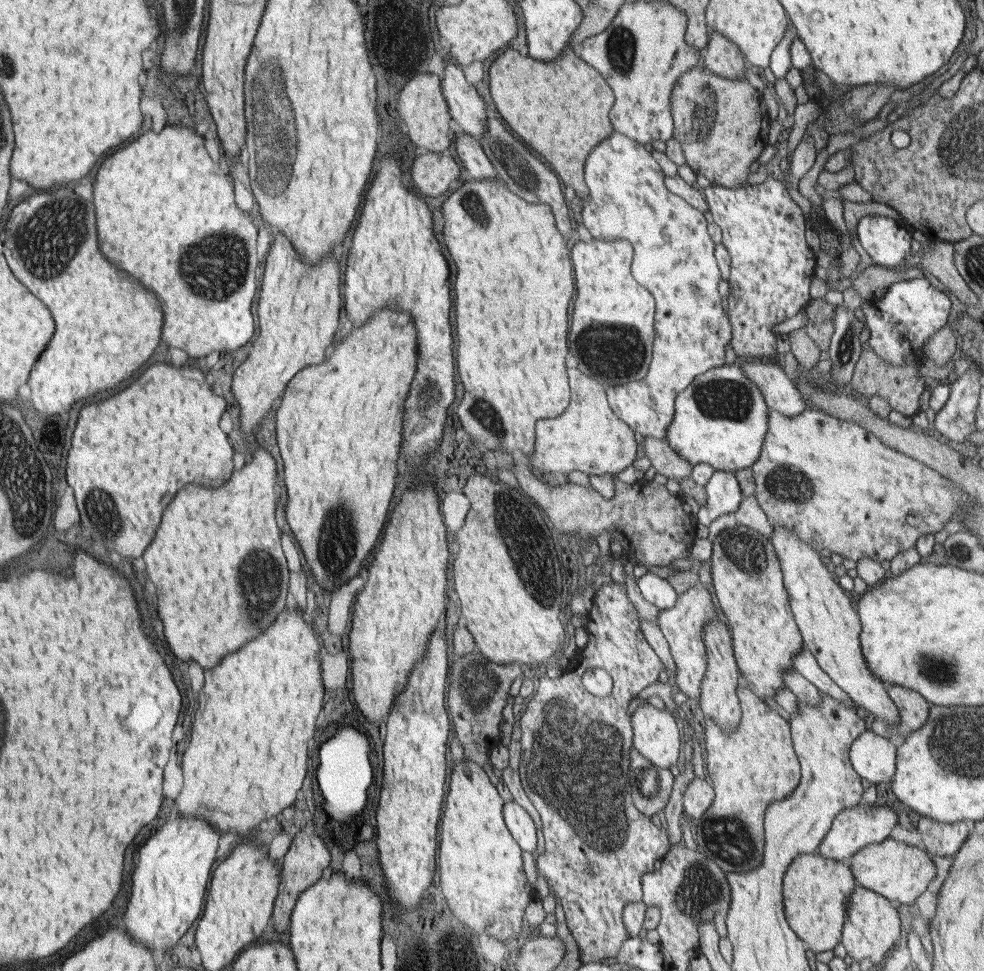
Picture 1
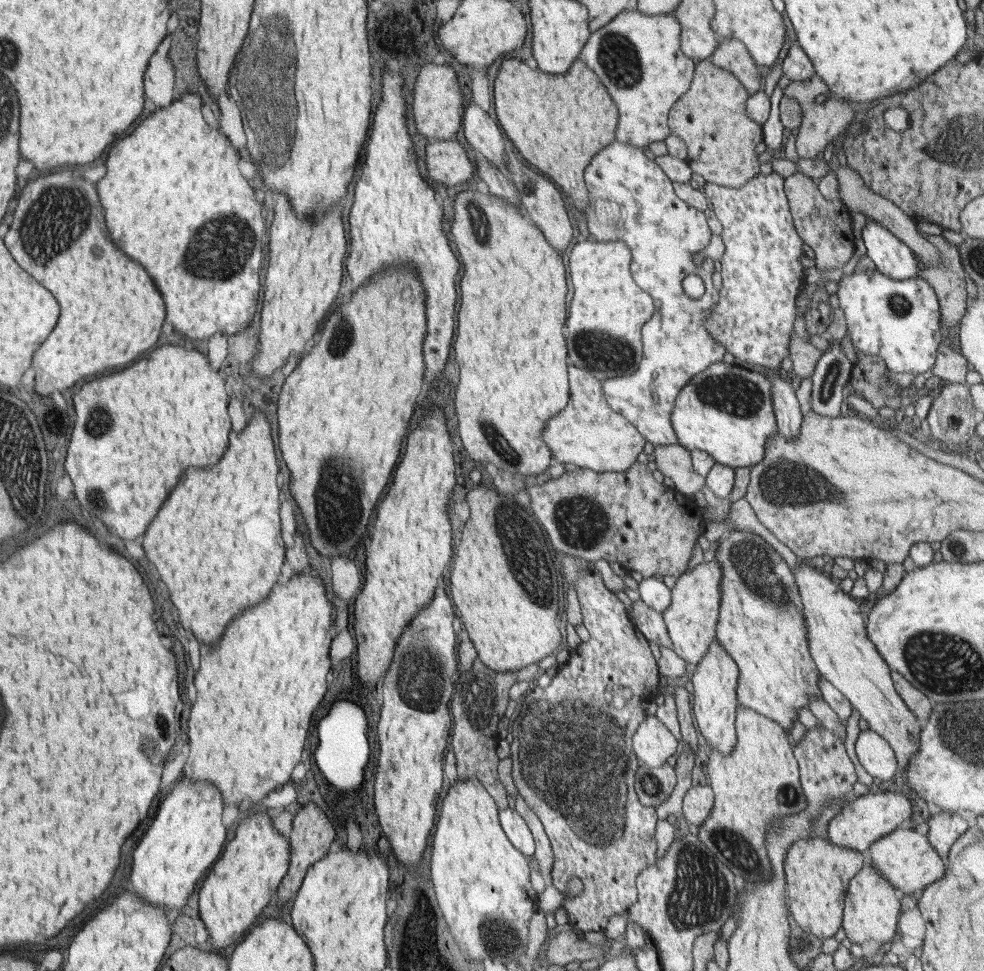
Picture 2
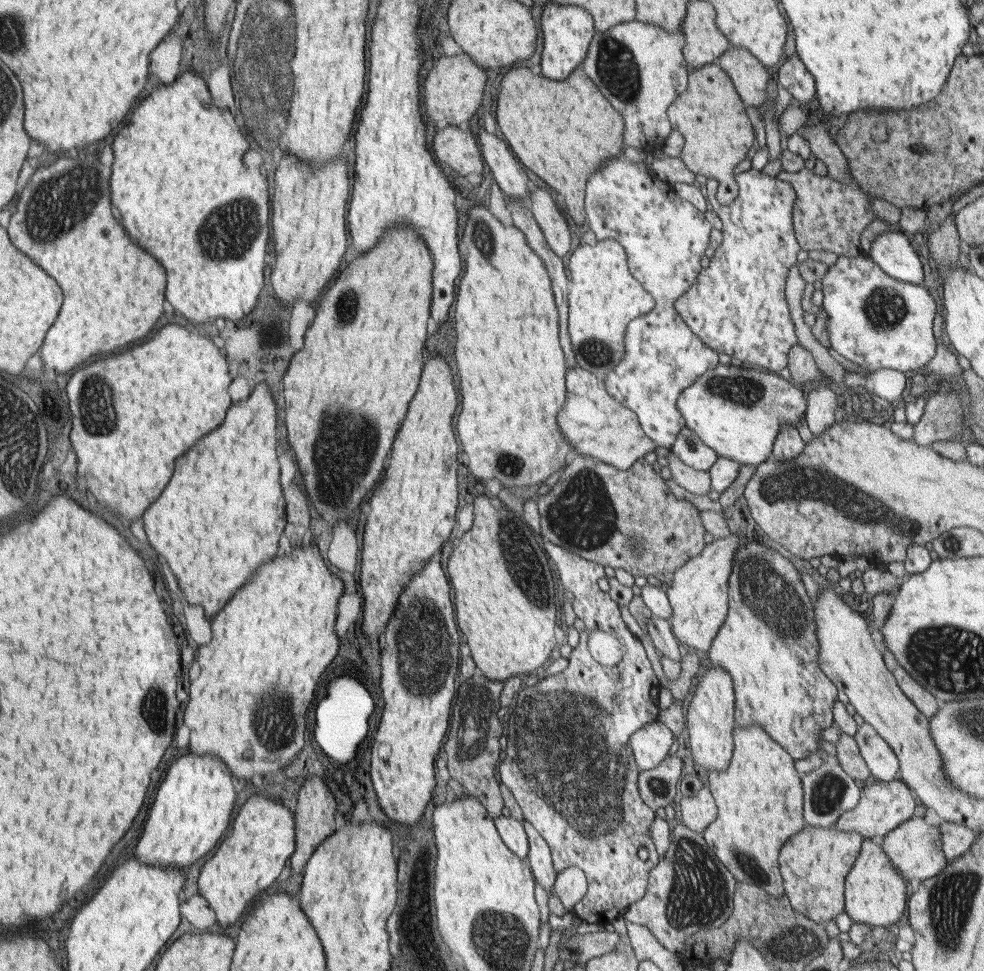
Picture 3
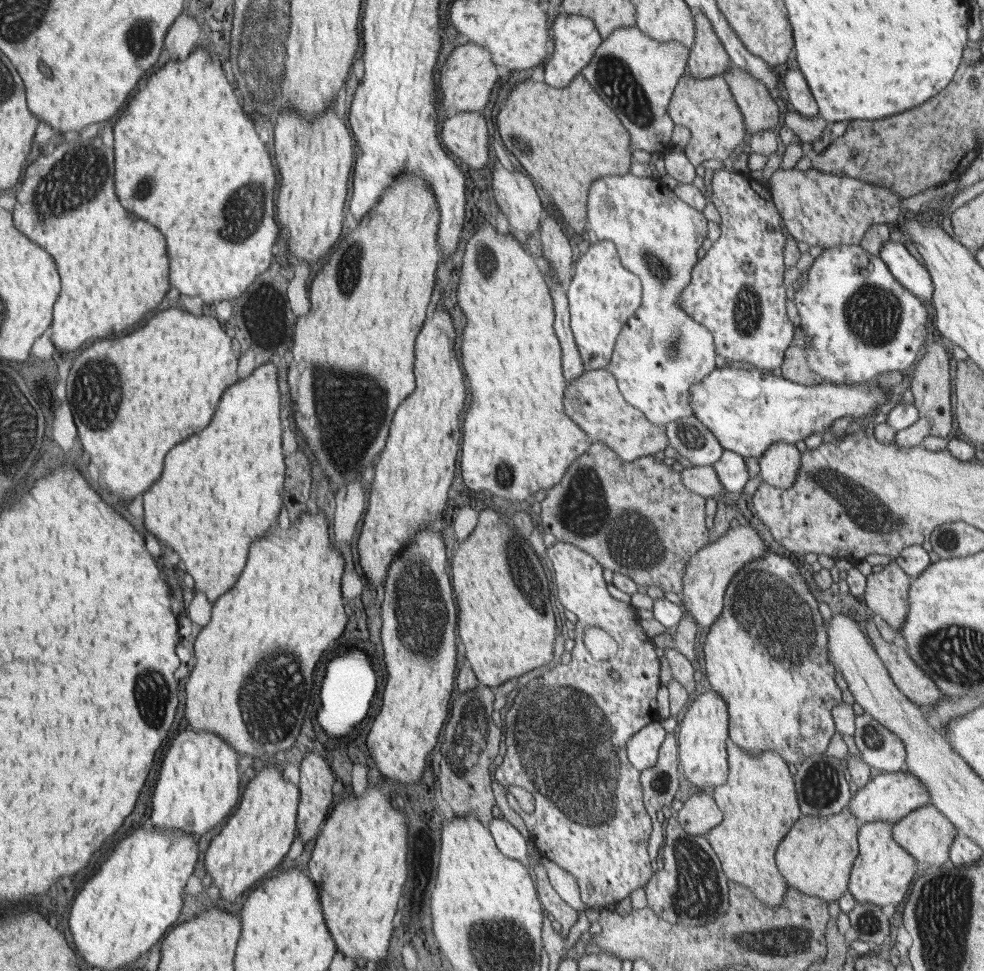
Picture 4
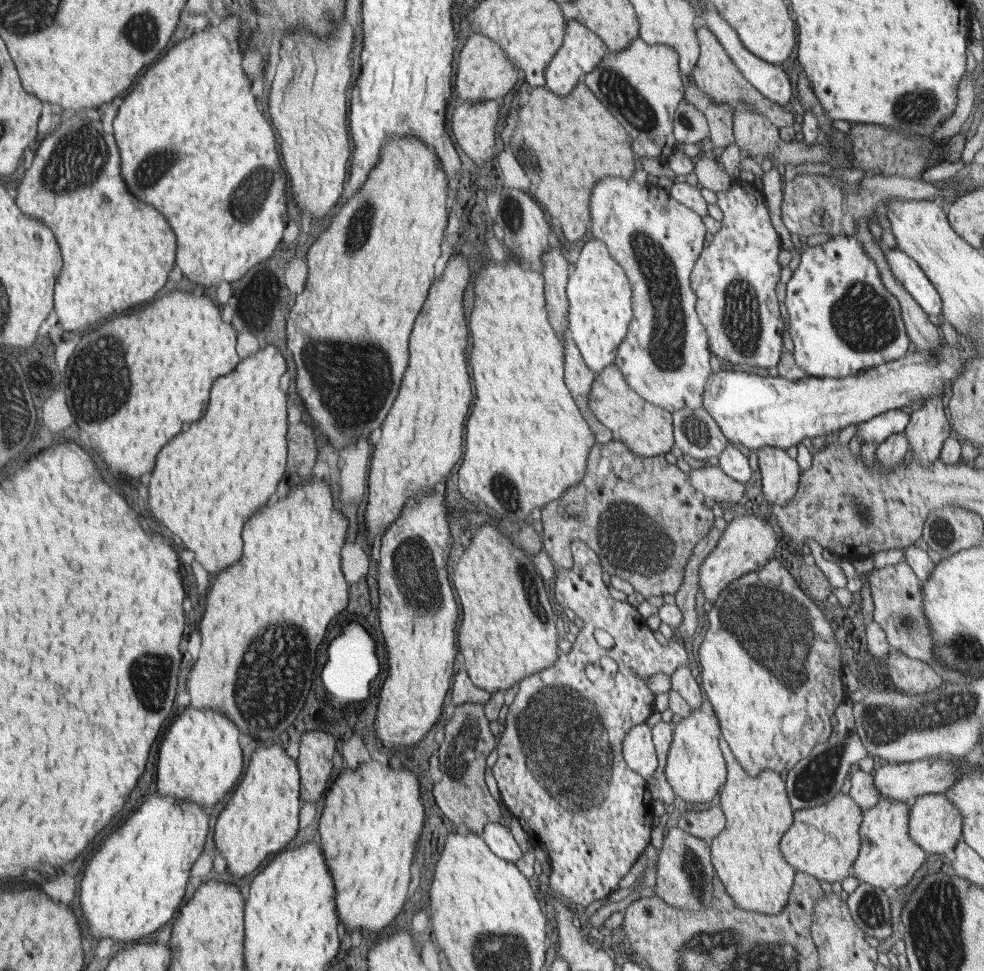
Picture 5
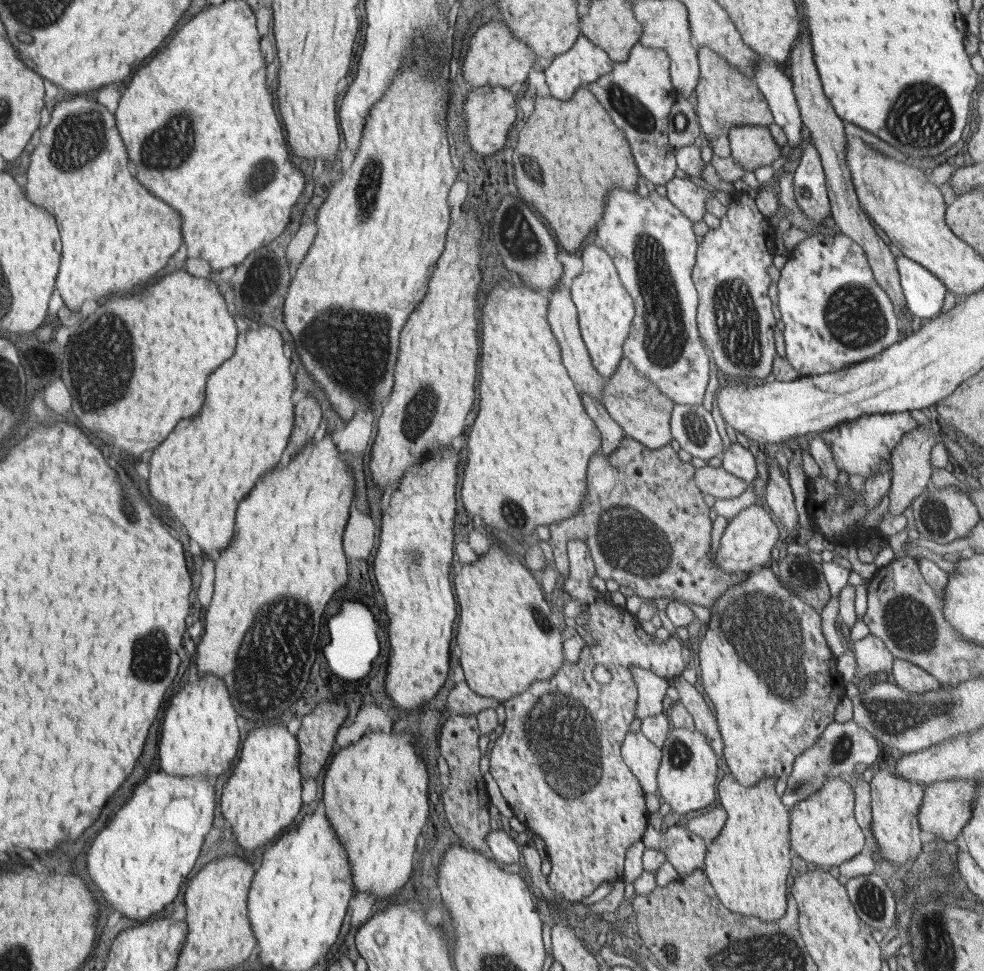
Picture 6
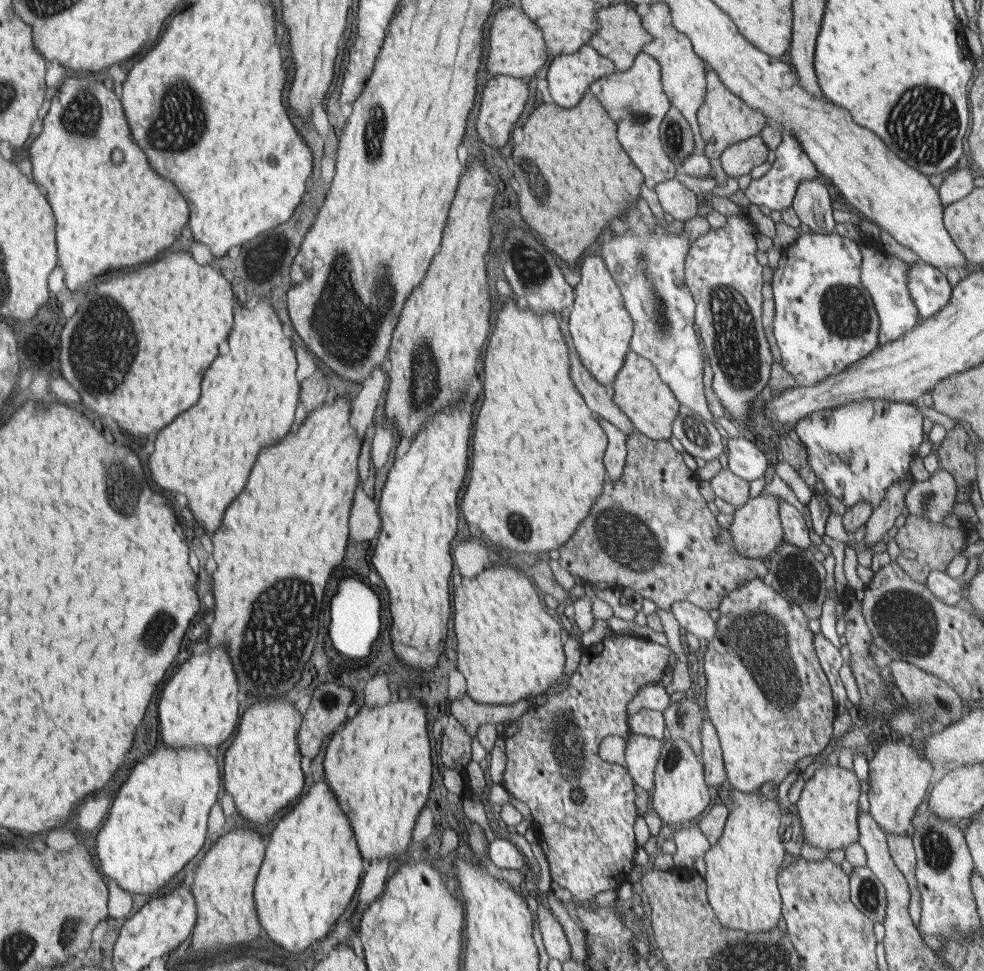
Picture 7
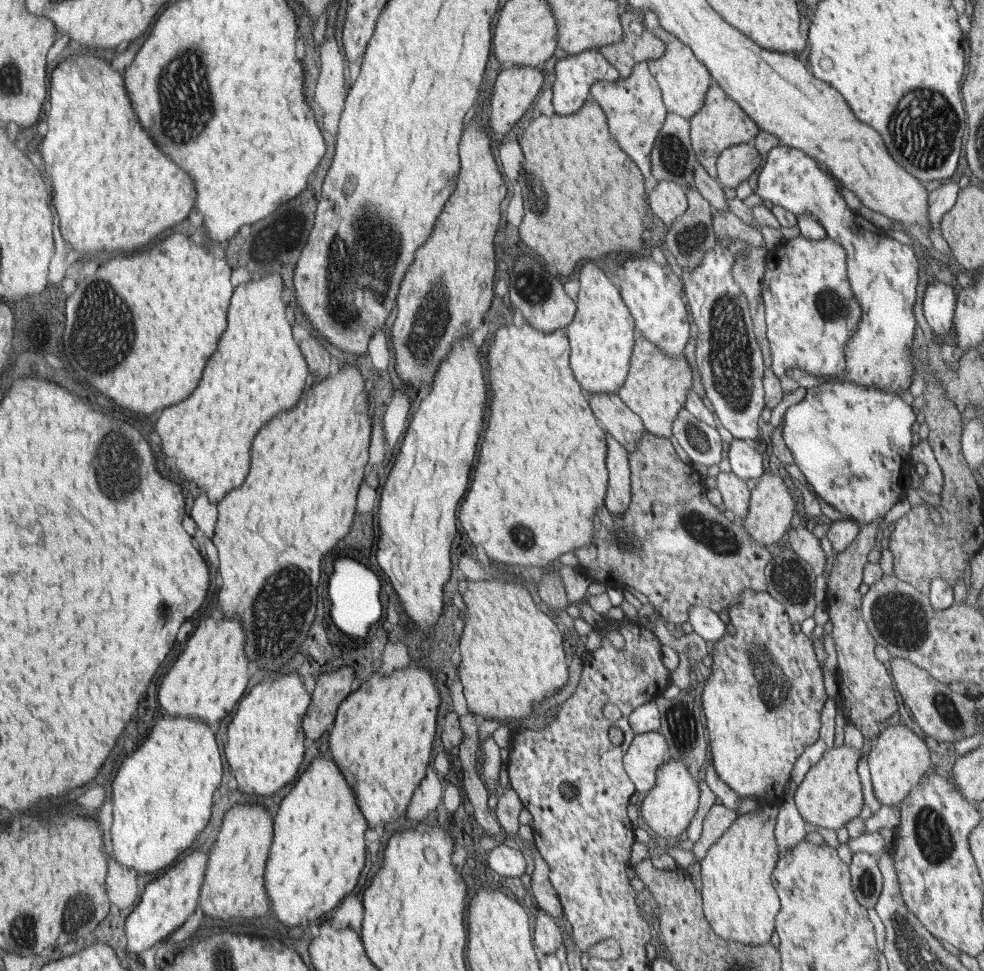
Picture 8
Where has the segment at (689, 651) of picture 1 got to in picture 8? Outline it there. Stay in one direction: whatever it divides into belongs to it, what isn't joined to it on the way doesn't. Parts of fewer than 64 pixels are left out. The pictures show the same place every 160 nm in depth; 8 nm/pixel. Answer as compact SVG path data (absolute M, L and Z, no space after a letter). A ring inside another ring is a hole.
M772 472L760 476L758 484L752 489L748 516L746 516L746 520L740 521L740 523L758 544L776 549L778 541L790 528L796 503L788 489L790 489L789 481Z

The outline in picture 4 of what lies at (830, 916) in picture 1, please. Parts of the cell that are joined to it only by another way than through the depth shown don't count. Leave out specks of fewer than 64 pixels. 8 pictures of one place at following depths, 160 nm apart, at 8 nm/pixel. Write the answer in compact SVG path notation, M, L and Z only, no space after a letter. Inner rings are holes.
M848 806L844 807L838 814L828 816L805 816L802 815L789 830L789 833L782 839L778 846L775 858L778 871L788 883L788 888L796 889L804 895L816 897L828 903L838 901L849 884L852 874L852 866L859 856L858 831L860 822L849 811Z

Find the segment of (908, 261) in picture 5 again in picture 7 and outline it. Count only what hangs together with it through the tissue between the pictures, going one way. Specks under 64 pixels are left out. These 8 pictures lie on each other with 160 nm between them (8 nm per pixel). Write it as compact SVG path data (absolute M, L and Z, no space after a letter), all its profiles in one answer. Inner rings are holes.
M917 261L909 264L907 287L920 316L930 318L951 299L953 291L943 270Z

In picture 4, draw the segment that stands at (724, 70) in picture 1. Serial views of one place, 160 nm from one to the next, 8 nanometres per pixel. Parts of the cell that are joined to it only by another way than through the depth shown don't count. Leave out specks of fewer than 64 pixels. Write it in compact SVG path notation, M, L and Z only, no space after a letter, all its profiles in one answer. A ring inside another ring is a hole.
M732 62L723 77L740 107L746 128L751 131L751 135L761 130L774 129L780 120L780 113L774 101L774 94L767 86Z

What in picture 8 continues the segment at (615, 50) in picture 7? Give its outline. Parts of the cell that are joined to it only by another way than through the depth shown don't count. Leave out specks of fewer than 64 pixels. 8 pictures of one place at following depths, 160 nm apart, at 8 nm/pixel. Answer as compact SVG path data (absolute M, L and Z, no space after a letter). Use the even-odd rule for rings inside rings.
M630 11L619 14L624 29L622 40L597 48L608 62L614 65L620 78L628 78L633 66L664 54L665 44L644 26L643 18Z

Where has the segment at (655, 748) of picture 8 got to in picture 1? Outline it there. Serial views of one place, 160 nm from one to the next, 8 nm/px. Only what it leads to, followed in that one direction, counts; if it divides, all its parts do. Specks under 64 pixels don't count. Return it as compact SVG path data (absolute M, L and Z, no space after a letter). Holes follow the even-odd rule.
M640 705L631 714L633 747L654 766L669 769L676 765L682 746L678 720L667 709Z

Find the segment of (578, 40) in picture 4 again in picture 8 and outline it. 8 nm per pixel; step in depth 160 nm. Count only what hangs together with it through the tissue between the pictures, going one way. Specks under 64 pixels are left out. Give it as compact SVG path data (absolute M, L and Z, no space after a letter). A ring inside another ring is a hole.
M597 48L588 49L575 55L569 54L560 59L554 66L554 74L556 74L556 80L552 84L552 102L557 115L572 114L580 110L585 100L590 98L591 86L596 81L614 82L620 78L614 65L608 62Z

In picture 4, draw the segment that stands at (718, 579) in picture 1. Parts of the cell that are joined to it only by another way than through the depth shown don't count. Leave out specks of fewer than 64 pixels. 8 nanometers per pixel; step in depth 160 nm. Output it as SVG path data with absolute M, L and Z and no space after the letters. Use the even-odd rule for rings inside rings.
M766 552L762 558L754 559L748 562L747 565L739 568L725 592L723 611L710 627L704 644L707 674L706 685L715 690L727 702L730 739L751 755L757 755L762 751L775 750L788 764L794 764L797 767L808 757L824 755L828 743L835 732L832 709L843 701L841 690L836 685L836 680L834 679L836 670L828 658L827 629L823 623L822 615L818 611L818 602L810 593L808 585L806 585L806 579L804 579L792 558Z

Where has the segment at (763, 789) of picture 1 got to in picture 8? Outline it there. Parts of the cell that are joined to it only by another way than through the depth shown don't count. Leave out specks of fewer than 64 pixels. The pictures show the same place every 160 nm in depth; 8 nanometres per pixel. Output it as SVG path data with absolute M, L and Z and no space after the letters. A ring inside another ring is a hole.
M766 805L762 811L740 814L730 828L708 849L700 861L702 867L703 912L714 934L728 942L755 947L768 943L775 931L780 903L772 886L772 872L776 867L778 846L775 820L779 807Z

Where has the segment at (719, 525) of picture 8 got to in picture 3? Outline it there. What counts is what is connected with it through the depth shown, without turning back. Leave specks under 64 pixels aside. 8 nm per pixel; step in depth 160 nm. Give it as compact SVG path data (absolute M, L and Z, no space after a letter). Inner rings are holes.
M578 454L572 460L572 463L566 465L566 470L561 472L558 482L551 488L551 490L541 497L536 497L539 514L541 516L541 534L543 540L548 540L556 546L561 546L569 550L572 554L577 554L582 558L588 559L592 562L600 563L602 566L611 566L612 568L622 568L635 576L656 576L662 584L667 582L671 584L674 573L690 558L698 556L705 547L704 533L707 531L702 523L700 512L690 501L678 498L672 493L670 487L666 485L666 481L662 479L660 473L656 472L652 464L648 463L644 457L638 459L630 469L618 470L615 466L600 462L591 456L584 456Z

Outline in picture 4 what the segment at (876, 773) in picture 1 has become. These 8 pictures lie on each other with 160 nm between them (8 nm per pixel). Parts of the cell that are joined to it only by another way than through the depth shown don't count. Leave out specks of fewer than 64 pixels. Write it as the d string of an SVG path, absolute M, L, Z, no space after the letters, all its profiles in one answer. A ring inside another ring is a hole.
M867 712L856 717L853 737L873 773L905 770L904 743Z

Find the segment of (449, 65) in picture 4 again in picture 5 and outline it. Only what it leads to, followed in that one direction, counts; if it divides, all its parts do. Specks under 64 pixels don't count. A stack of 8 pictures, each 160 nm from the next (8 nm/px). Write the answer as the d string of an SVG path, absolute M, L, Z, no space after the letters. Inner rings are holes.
M474 32L458 56L456 94L466 102L502 99L506 92L514 88L521 75L522 72L509 61L506 53L492 39Z

